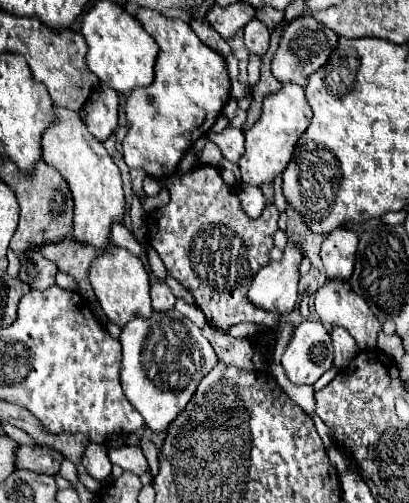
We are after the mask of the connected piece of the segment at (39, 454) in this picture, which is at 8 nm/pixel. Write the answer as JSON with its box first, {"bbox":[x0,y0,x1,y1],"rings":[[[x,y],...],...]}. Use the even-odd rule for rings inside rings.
{"bbox":[16,445,62,475],"rings":[[[20,445],[16,451],[16,469],[28,469],[34,473],[46,473],[46,475],[56,475],[60,471],[62,455],[56,449],[50,447],[28,447]]]}

